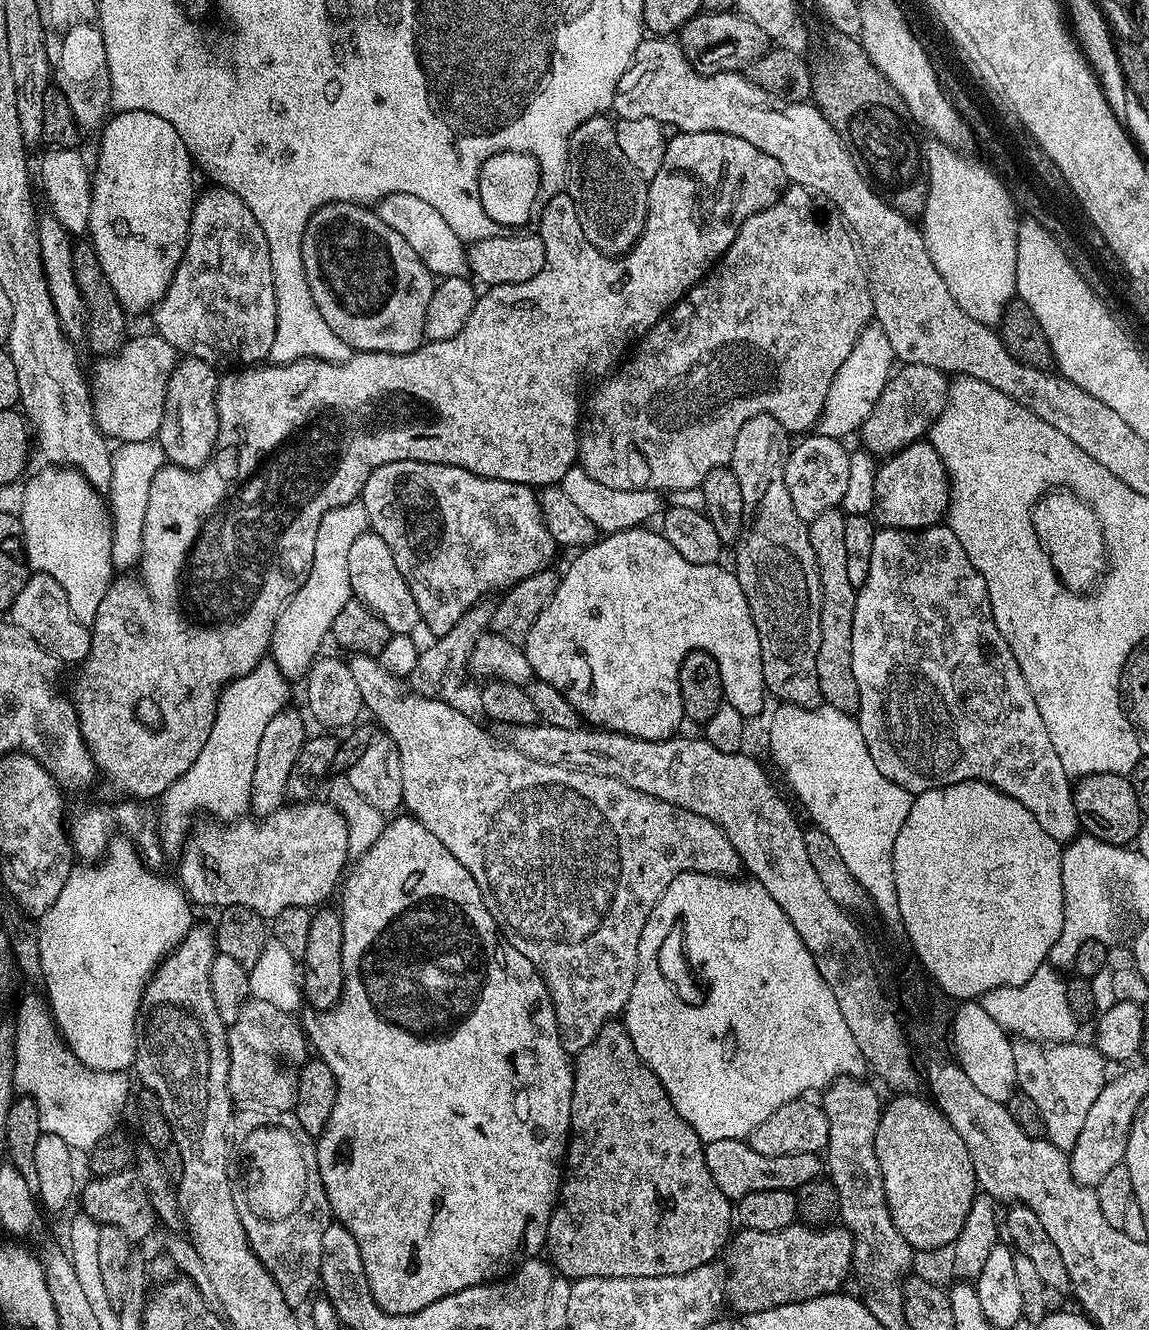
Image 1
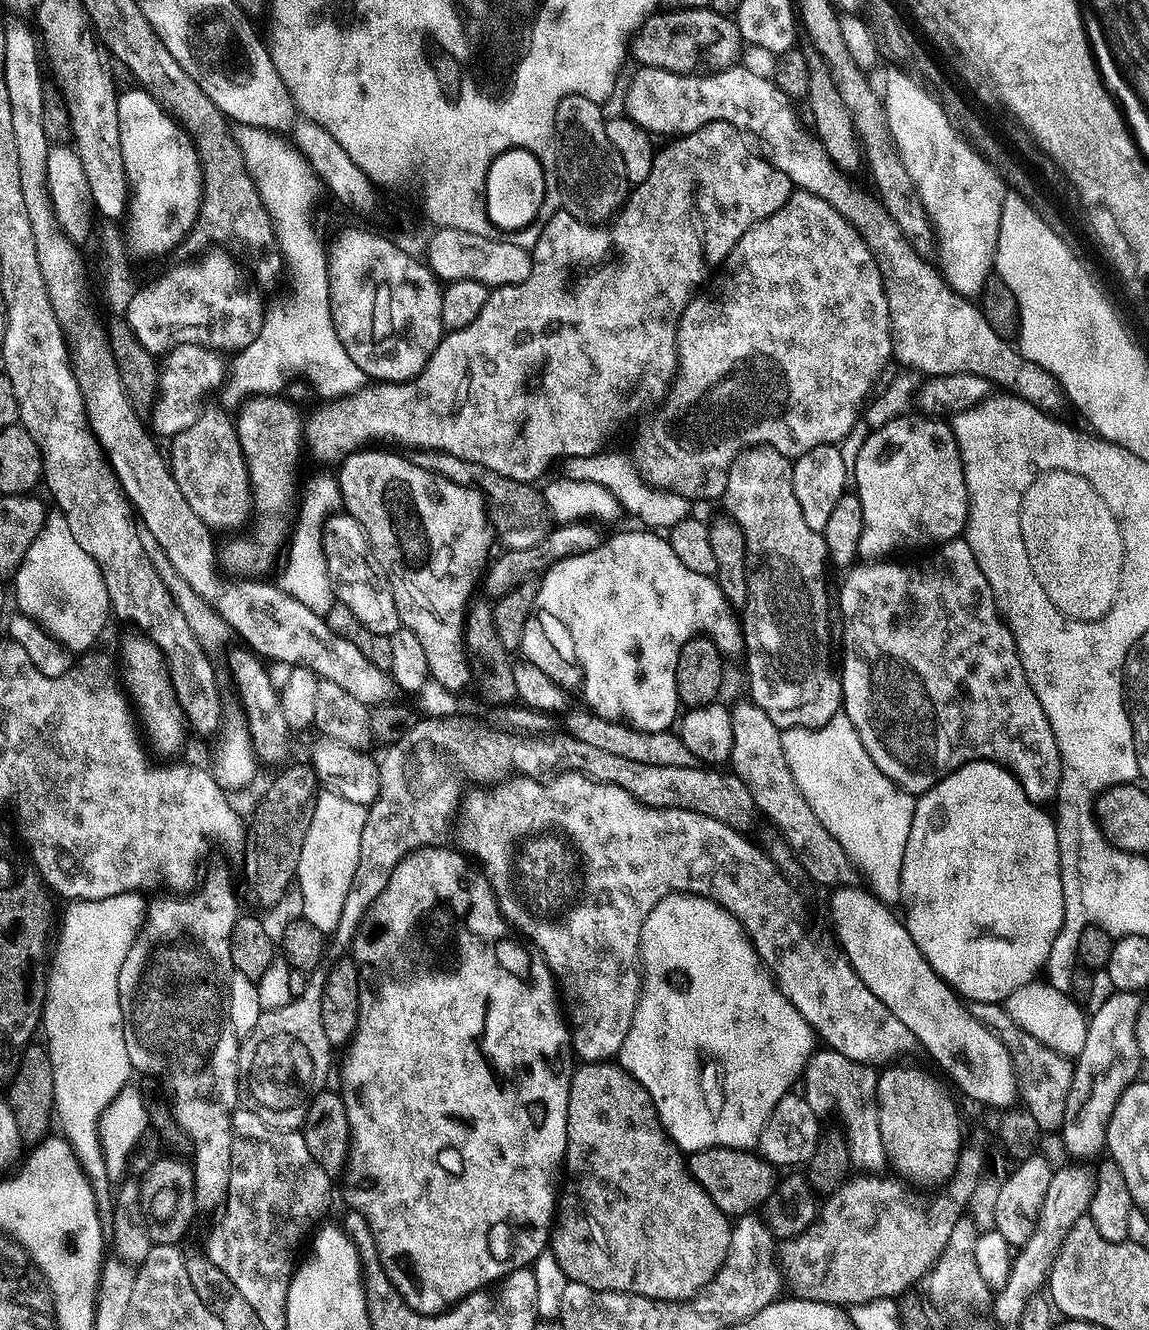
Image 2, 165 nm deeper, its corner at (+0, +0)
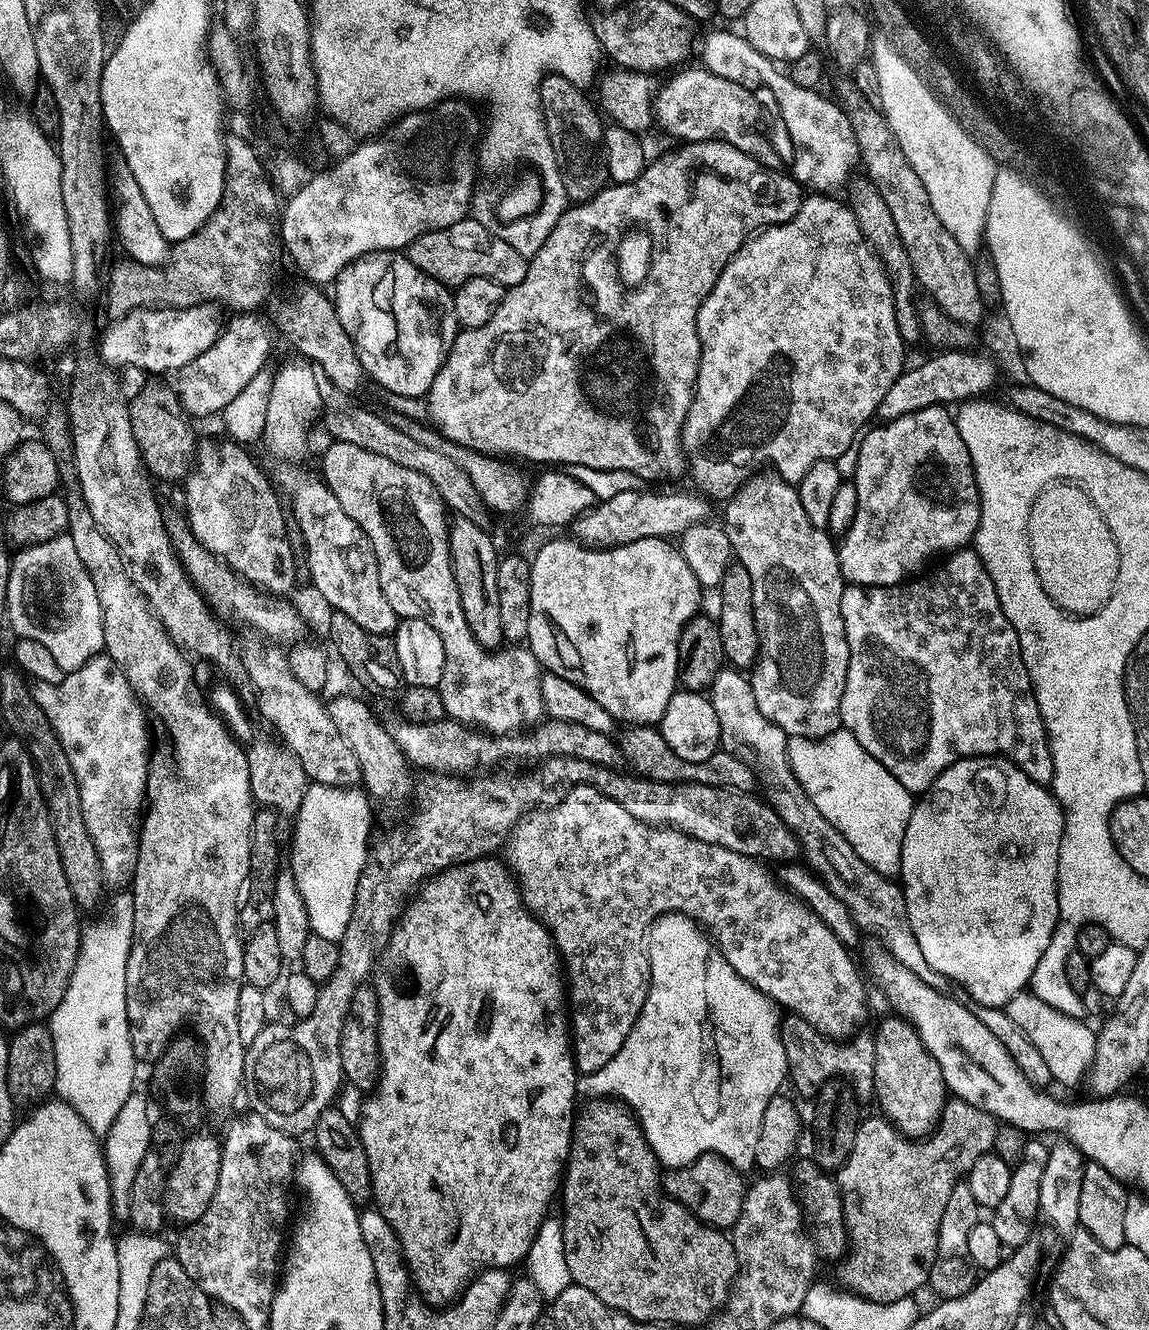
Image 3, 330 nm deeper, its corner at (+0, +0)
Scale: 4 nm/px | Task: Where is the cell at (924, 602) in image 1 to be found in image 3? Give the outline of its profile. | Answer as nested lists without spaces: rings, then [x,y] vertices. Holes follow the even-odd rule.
[[[957,550],[945,560],[948,561],[938,565],[933,572],[925,571],[903,584],[869,588],[861,584],[848,584],[845,587],[840,613],[846,630],[846,642],[850,646],[850,662],[846,686],[840,699],[840,723],[854,734],[854,738],[858,738],[858,742],[862,742],[862,746],[871,756],[878,758],[878,762],[882,762],[882,766],[890,770],[890,774],[894,774],[894,778],[898,778],[898,782],[902,782],[902,786],[906,786],[908,792],[913,794],[923,794],[934,782],[934,778],[942,774],[942,770],[969,756],[1002,756],[1019,766],[1034,782],[1051,785],[1054,762],[1048,745],[1048,732],[1044,729],[1042,714],[1032,693],[1032,683],[1020,657],[1018,634],[1014,634],[1014,626],[1010,626],[998,602],[998,590],[994,590],[994,582],[990,574],[986,574],[986,566],[982,566],[982,558],[978,558],[974,550]]]

